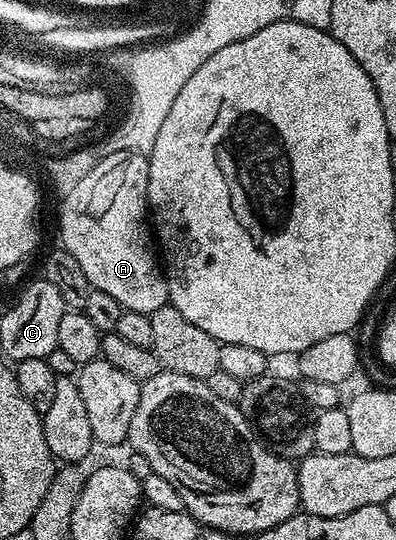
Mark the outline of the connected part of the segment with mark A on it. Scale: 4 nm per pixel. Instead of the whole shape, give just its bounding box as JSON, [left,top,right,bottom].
[57,151,170,315]

